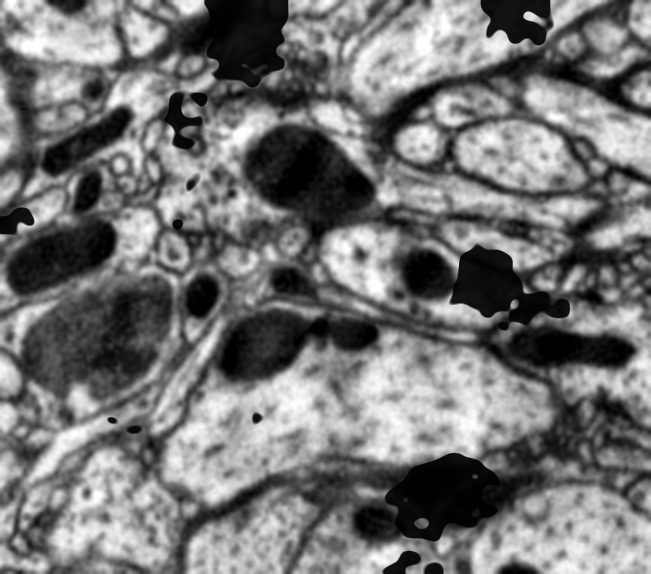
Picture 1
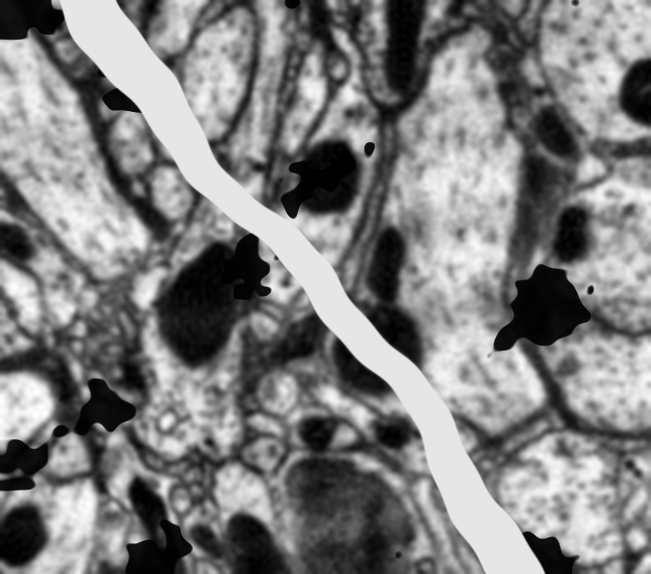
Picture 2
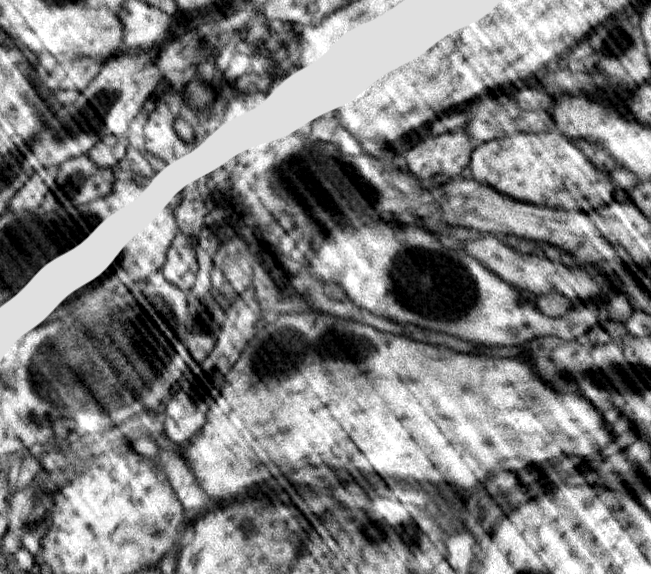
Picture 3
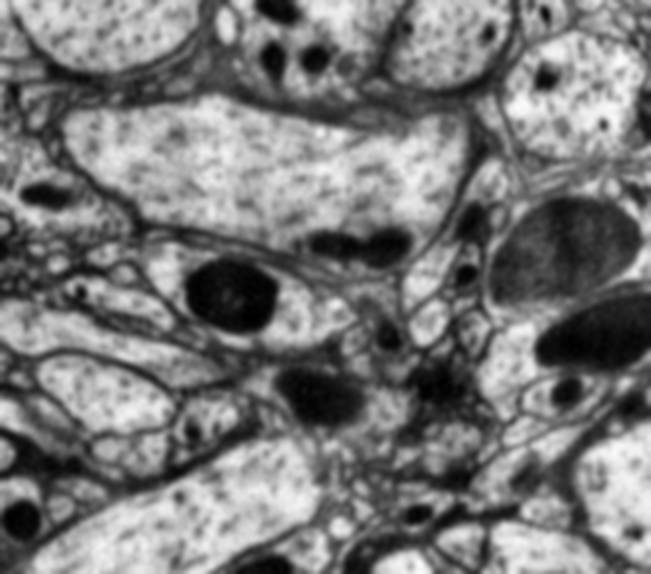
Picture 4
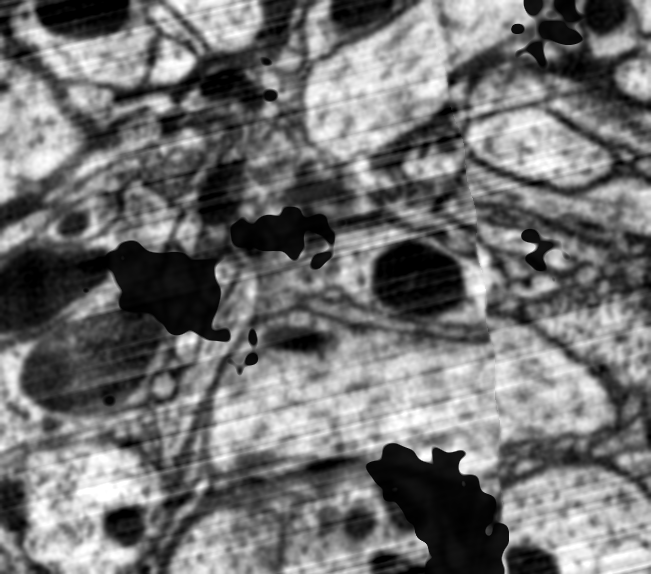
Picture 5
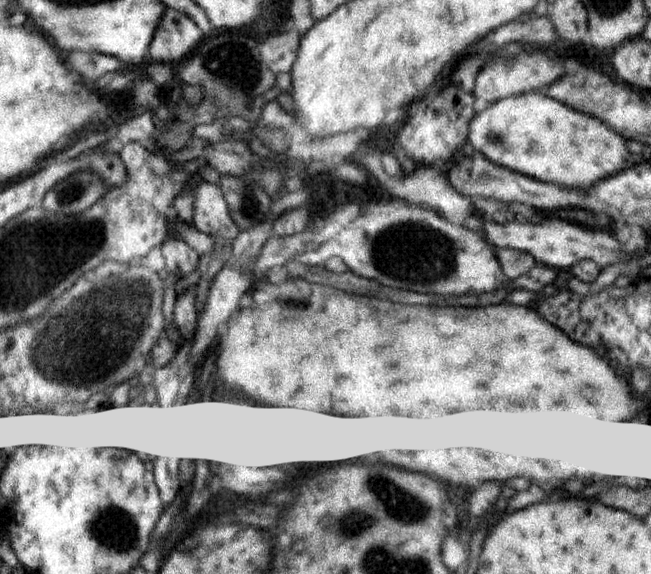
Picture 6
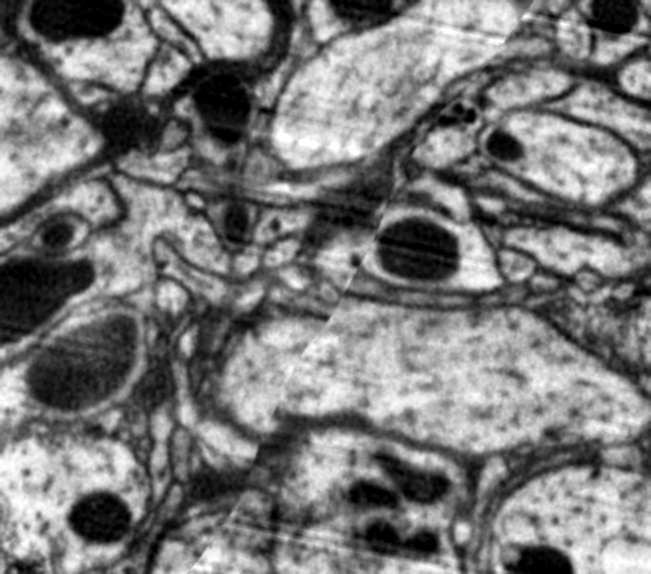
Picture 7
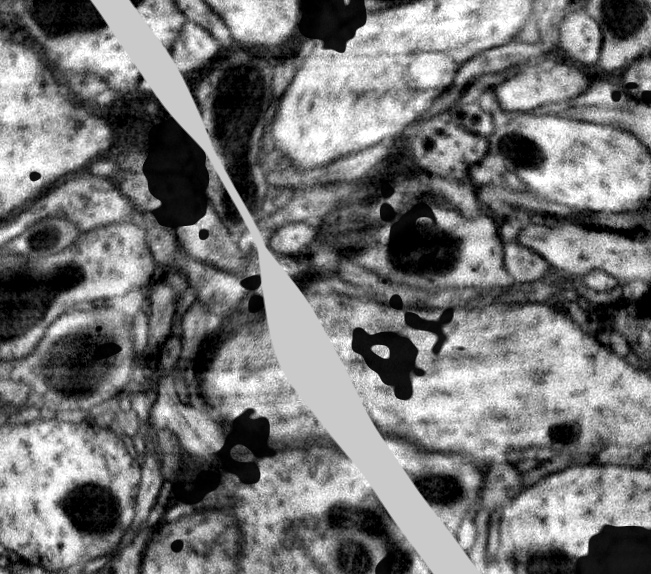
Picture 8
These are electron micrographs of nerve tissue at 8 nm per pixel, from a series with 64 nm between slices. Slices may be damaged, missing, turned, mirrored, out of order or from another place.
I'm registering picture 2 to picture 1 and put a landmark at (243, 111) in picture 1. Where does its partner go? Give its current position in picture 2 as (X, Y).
(140, 369)

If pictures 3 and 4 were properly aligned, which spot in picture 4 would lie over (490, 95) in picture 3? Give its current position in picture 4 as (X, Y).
(154, 480)

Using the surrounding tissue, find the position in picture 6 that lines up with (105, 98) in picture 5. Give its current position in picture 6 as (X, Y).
(104, 67)

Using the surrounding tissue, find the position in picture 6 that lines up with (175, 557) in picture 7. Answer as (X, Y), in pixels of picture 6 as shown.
(181, 571)

